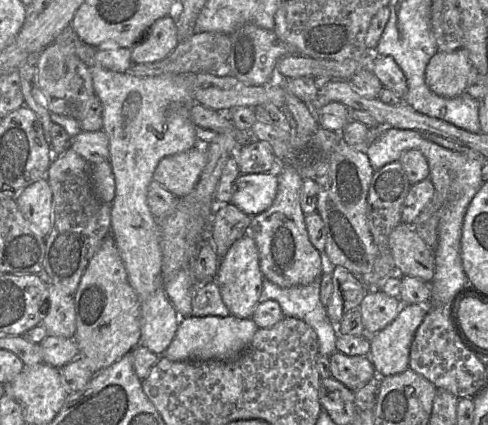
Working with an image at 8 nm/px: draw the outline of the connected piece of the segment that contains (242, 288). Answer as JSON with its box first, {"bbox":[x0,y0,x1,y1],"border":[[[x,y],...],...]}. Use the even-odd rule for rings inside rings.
{"bbox":[215,235,264,318],"border":[[[245,235],[237,240],[220,260],[215,283],[222,300],[232,316],[251,318],[261,302],[264,276],[259,266],[259,254],[254,240]]]}

